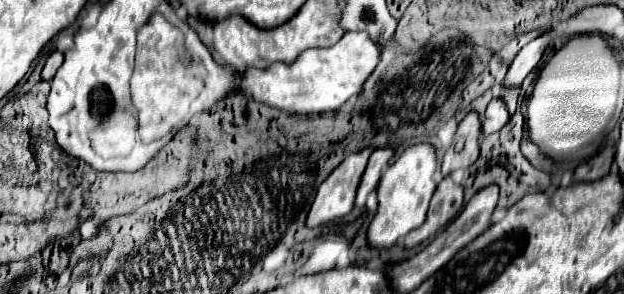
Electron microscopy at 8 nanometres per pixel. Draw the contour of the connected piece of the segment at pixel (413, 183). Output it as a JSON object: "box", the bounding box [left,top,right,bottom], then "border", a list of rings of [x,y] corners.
{"box":[368,144,438,248],"border":[[[432,144],[408,146],[392,166],[388,166],[378,182],[378,212],[368,228],[368,244],[374,248],[390,248],[410,230],[426,220],[426,212],[436,190],[434,172],[438,170],[438,154]]]}

